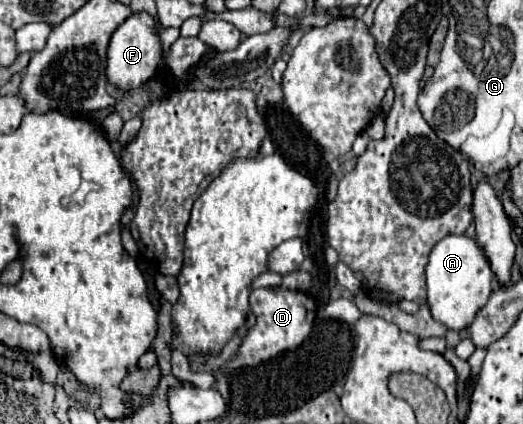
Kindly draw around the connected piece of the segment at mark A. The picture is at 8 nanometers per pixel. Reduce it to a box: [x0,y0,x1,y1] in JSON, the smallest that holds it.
[425,235,493,331]

